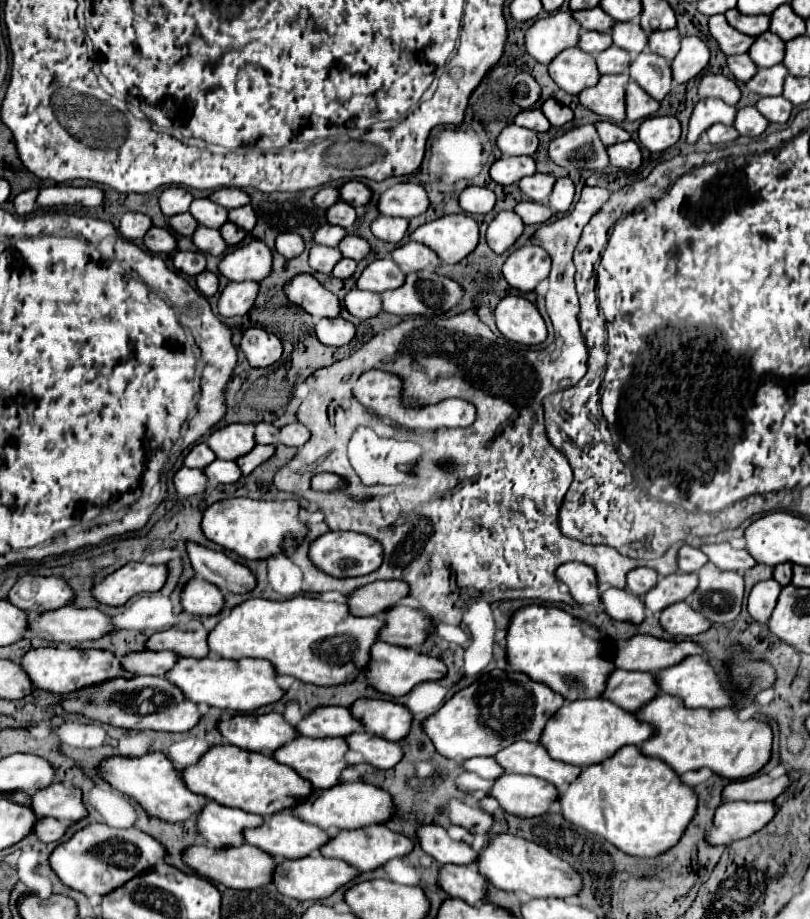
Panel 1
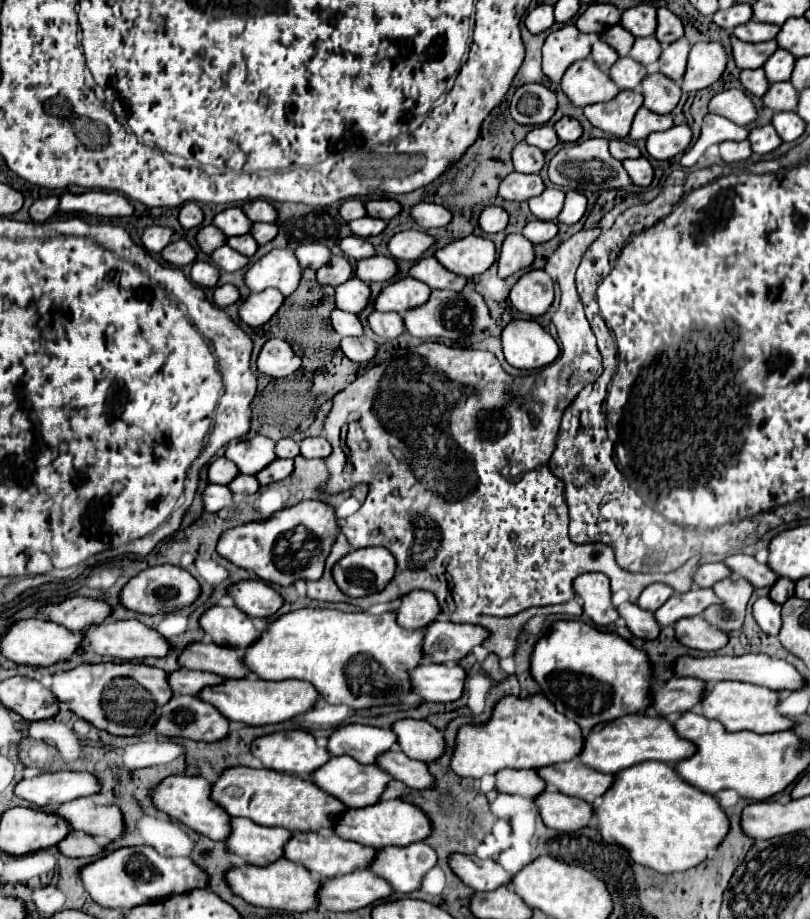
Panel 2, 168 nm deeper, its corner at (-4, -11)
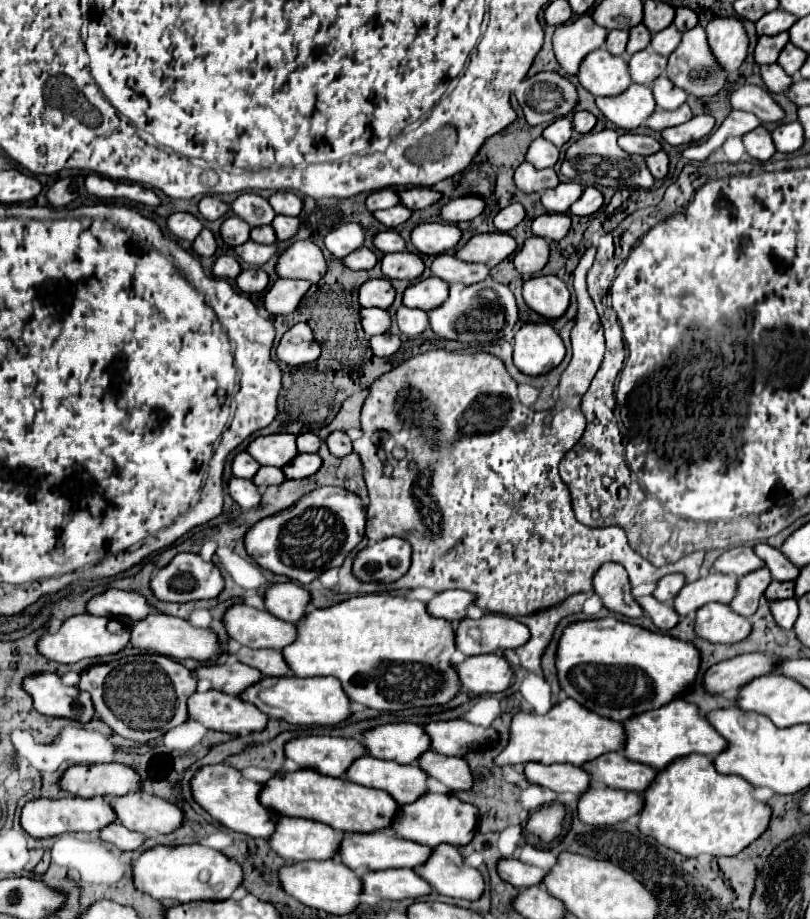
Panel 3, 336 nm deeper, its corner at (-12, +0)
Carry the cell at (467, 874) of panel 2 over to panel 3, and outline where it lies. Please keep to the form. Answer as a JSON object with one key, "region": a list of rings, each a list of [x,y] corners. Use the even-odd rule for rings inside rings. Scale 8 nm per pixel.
{"region":[[[500,858],[498,860],[498,876],[504,882],[510,882],[516,888],[524,888],[524,886],[534,886],[542,882],[542,874],[546,874],[546,870],[524,864],[516,858]]]}

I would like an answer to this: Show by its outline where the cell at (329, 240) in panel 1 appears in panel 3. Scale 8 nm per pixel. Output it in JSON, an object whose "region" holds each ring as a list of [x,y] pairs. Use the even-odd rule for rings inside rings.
{"region":[[[386,230],[386,232],[374,234],[372,236],[372,244],[380,252],[400,252],[400,250],[406,250],[406,242],[400,238],[400,234],[396,230]]]}

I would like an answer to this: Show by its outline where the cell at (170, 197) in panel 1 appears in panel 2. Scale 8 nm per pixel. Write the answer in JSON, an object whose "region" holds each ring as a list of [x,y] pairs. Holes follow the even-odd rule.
{"region":[[[186,203],[186,205],[182,205],[178,219],[180,219],[180,223],[182,223],[184,229],[194,229],[194,227],[202,225],[204,213],[198,207],[198,203]]]}

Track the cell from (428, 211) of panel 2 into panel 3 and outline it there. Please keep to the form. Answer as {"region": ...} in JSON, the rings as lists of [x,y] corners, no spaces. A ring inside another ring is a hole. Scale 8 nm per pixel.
{"region":[[[460,196],[440,208],[440,218],[446,222],[468,222],[484,210],[484,200],[478,196]]]}

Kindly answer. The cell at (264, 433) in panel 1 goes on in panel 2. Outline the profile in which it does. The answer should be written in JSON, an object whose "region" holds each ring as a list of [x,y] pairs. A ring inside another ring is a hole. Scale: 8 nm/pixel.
{"region":[[[290,437],[280,439],[276,443],[276,455],[282,457],[282,459],[294,459],[294,457],[300,455],[300,445],[294,439],[290,439]]]}

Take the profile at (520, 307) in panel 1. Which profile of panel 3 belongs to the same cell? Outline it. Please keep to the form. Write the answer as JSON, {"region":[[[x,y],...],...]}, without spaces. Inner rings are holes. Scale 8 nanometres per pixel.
{"region":[[[526,322],[514,336],[514,364],[524,374],[546,374],[564,360],[564,354],[564,342],[548,322]]]}

